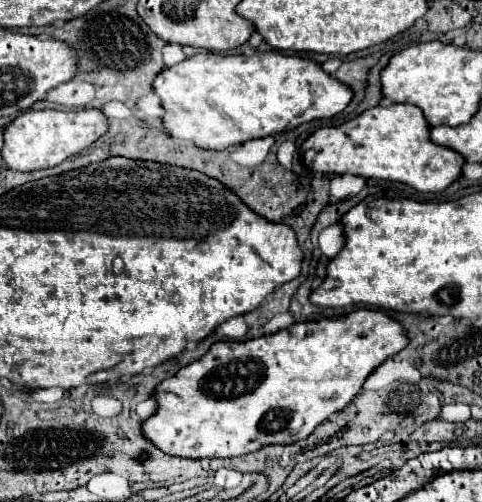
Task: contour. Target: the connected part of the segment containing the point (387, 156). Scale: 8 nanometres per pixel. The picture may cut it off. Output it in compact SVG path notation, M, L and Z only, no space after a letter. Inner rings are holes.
M377 105L337 127L323 127L301 143L301 161L323 175L359 175L405 183L421 193L443 191L461 175L461 155L441 145L431 145L429 125L411 105Z

